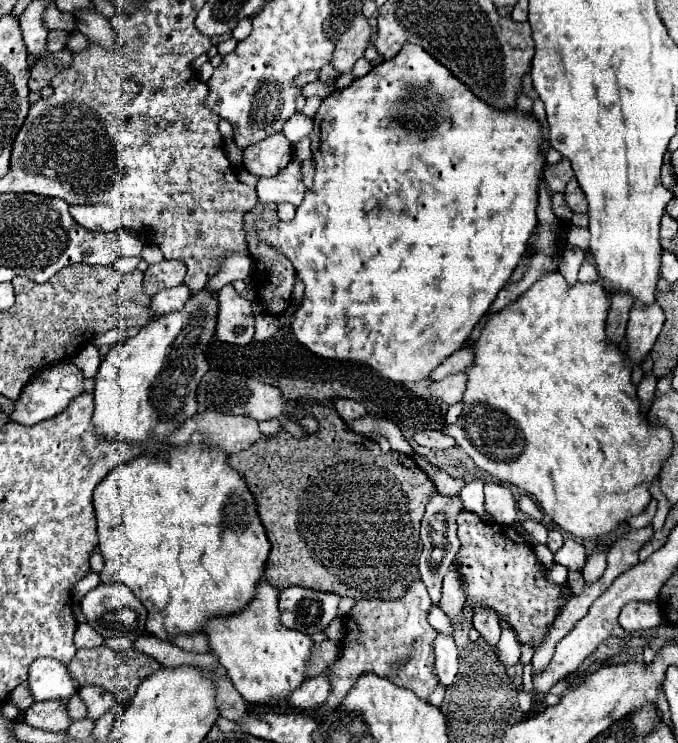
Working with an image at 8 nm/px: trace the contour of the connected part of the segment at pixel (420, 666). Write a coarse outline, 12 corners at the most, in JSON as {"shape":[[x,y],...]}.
{"shape":[[424,582],[400,600],[358,600],[328,666],[340,708],[362,674],[420,700],[438,686]]}

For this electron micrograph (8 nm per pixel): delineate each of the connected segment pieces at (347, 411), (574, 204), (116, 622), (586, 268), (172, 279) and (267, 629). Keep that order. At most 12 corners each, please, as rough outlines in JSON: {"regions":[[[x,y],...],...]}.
{"regions":[[[336,400],[344,422],[366,416],[366,408],[354,400]],[[576,178],[566,186],[566,202],[572,212],[586,212],[588,202]],[[120,582],[90,590],[80,608],[106,640],[146,634],[144,604]],[[584,260],[578,272],[580,282],[596,282],[596,268]],[[162,260],[144,272],[144,292],[180,286],[186,268],[180,260]],[[278,590],[202,632],[254,704],[306,680],[312,640],[282,626]]]}

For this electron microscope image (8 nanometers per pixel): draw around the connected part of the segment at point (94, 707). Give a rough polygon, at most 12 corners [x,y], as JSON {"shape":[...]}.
{"shape":[[82,686],[88,718],[98,720],[116,702],[100,686]]}

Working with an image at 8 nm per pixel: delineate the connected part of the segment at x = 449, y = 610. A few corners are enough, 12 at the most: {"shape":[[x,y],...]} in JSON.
{"shape":[[456,566],[444,578],[440,608],[452,622],[462,620],[464,584]]}

